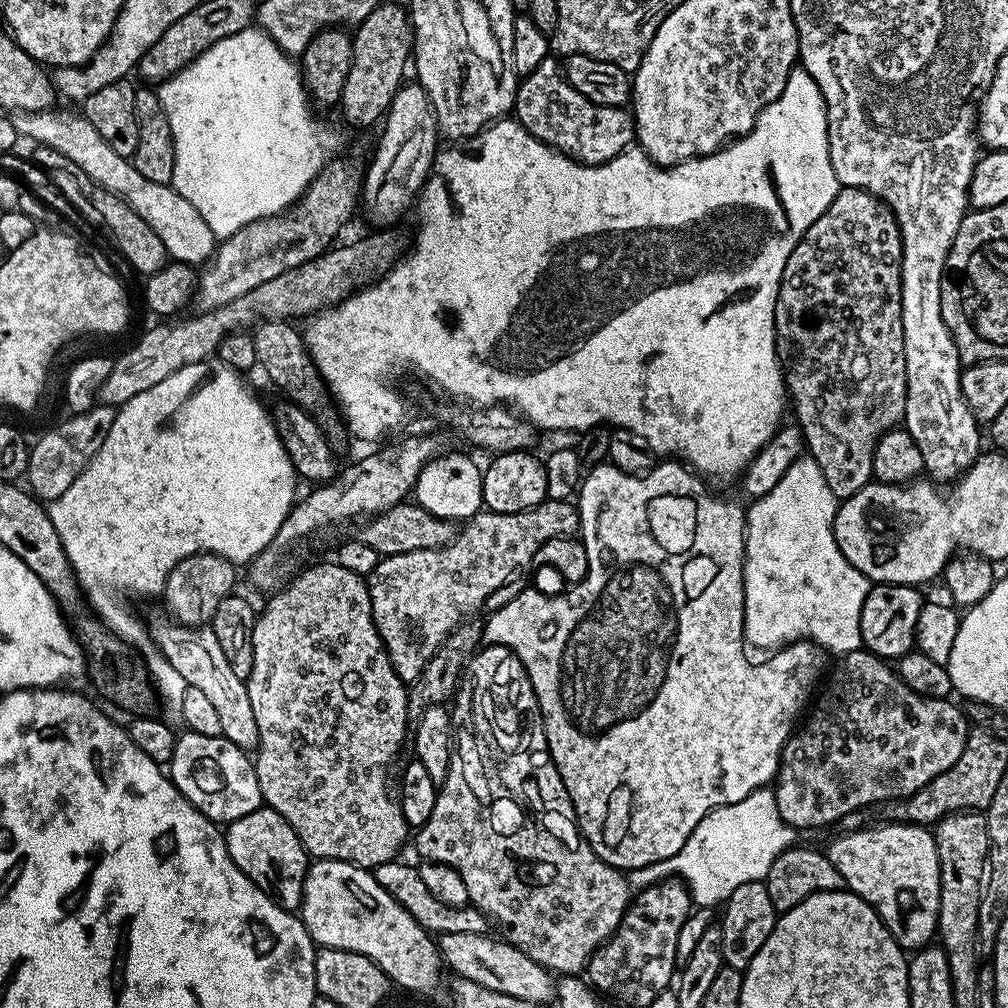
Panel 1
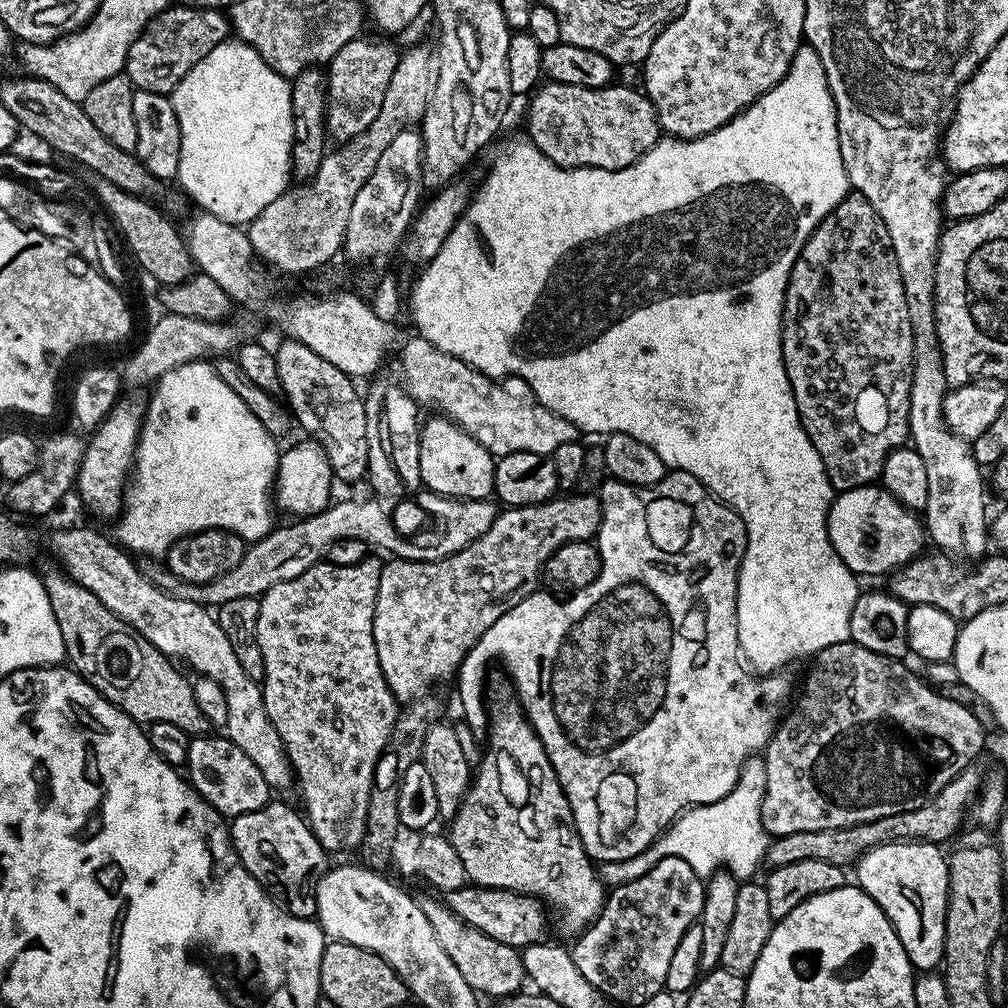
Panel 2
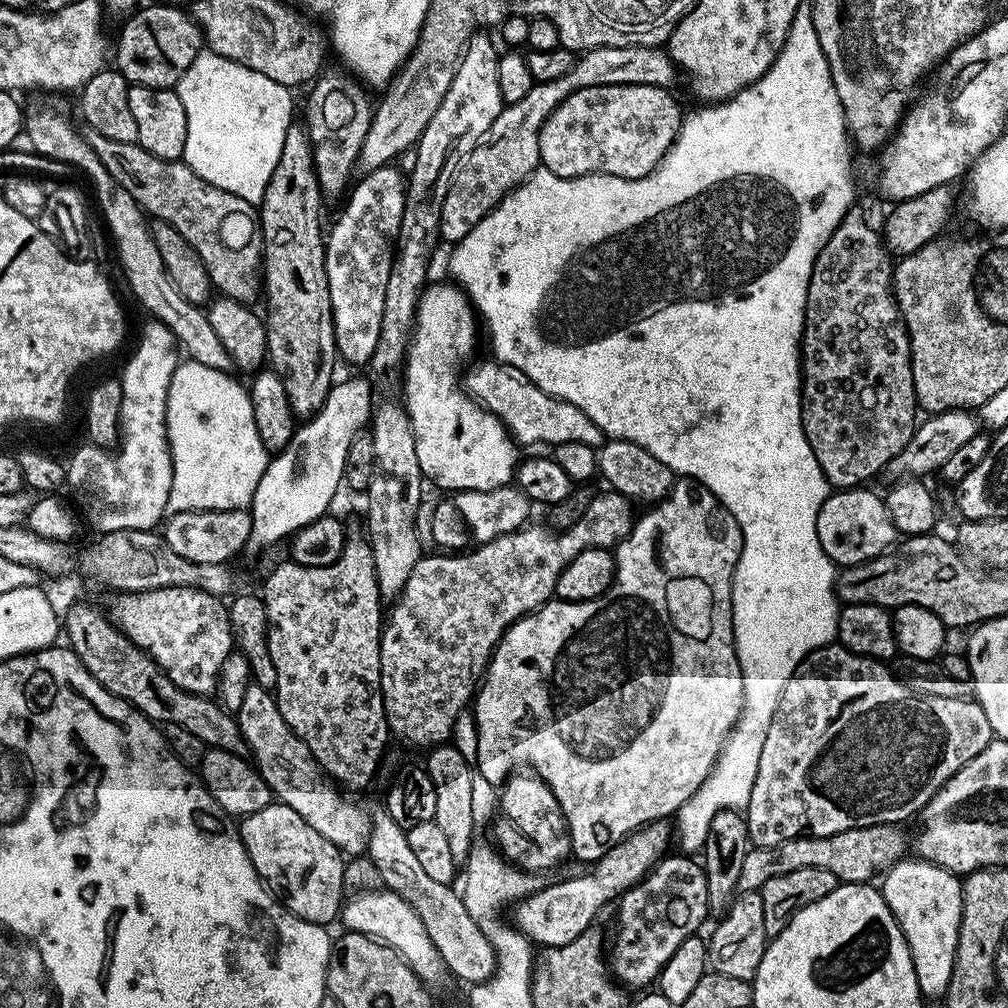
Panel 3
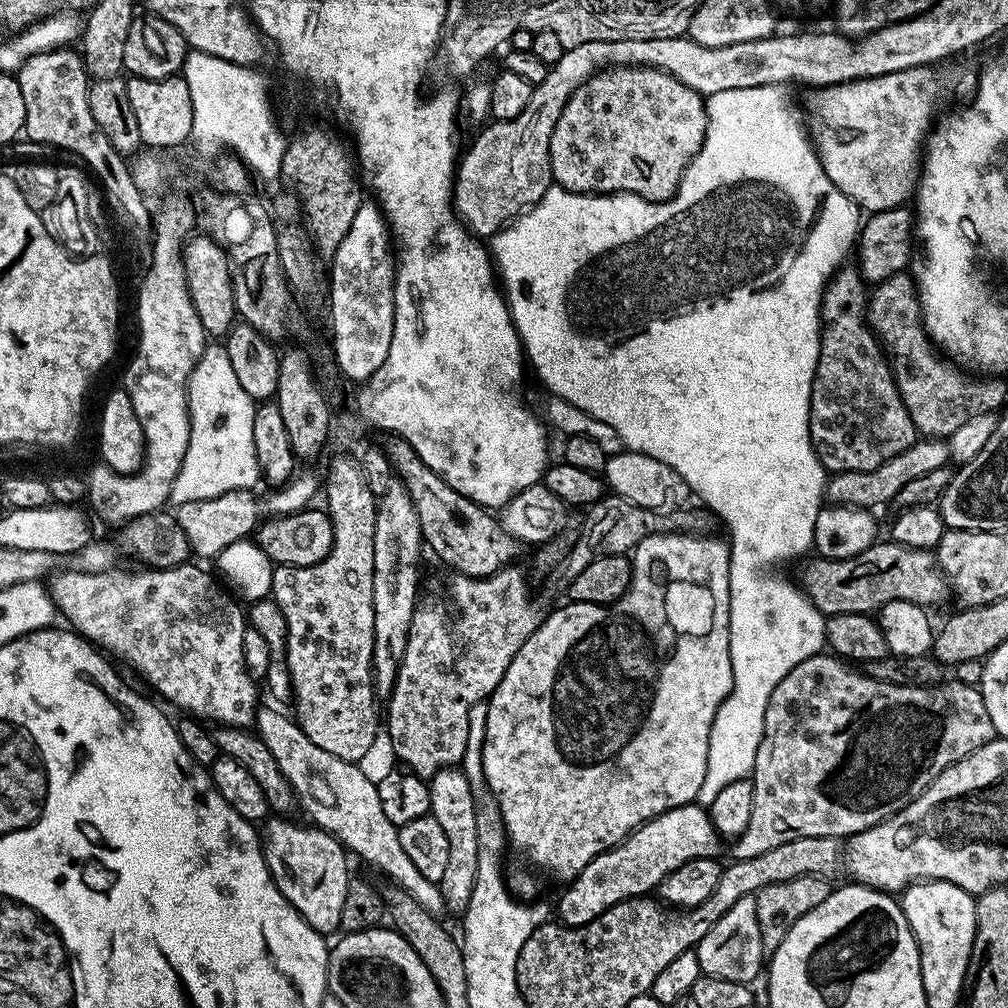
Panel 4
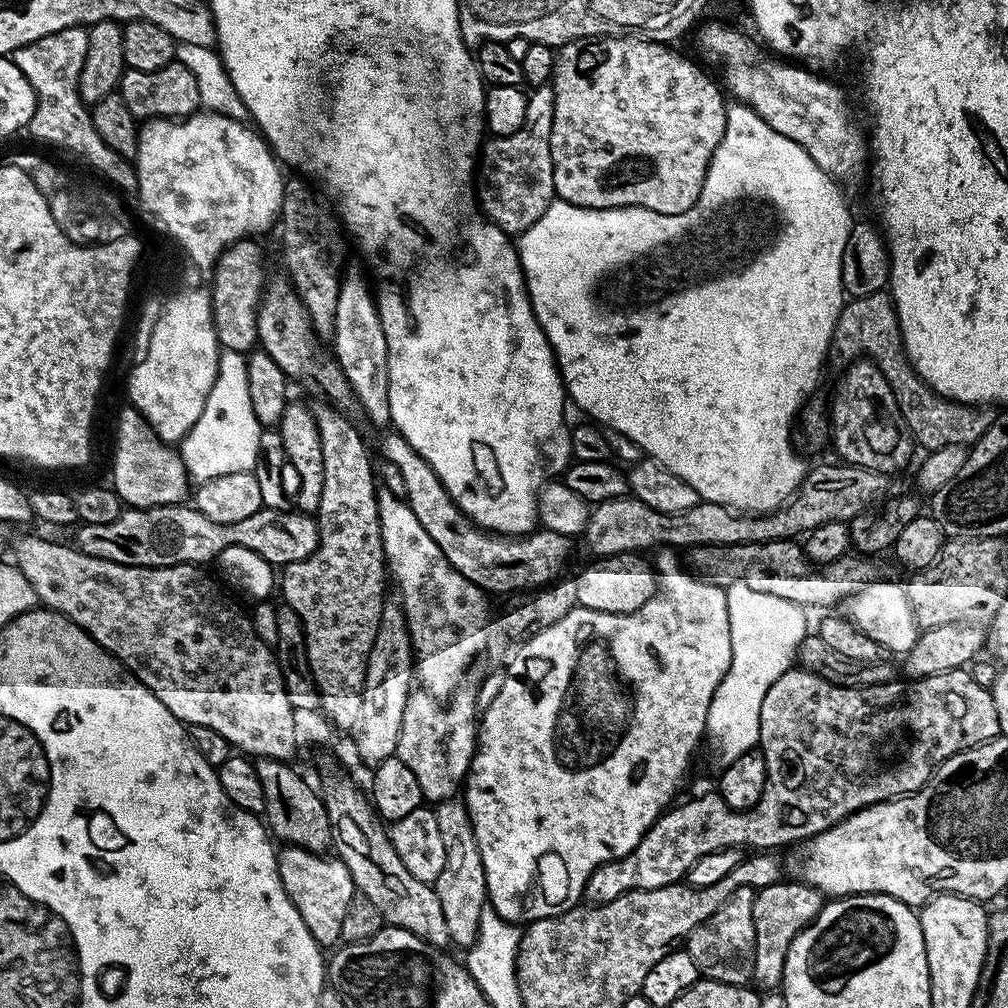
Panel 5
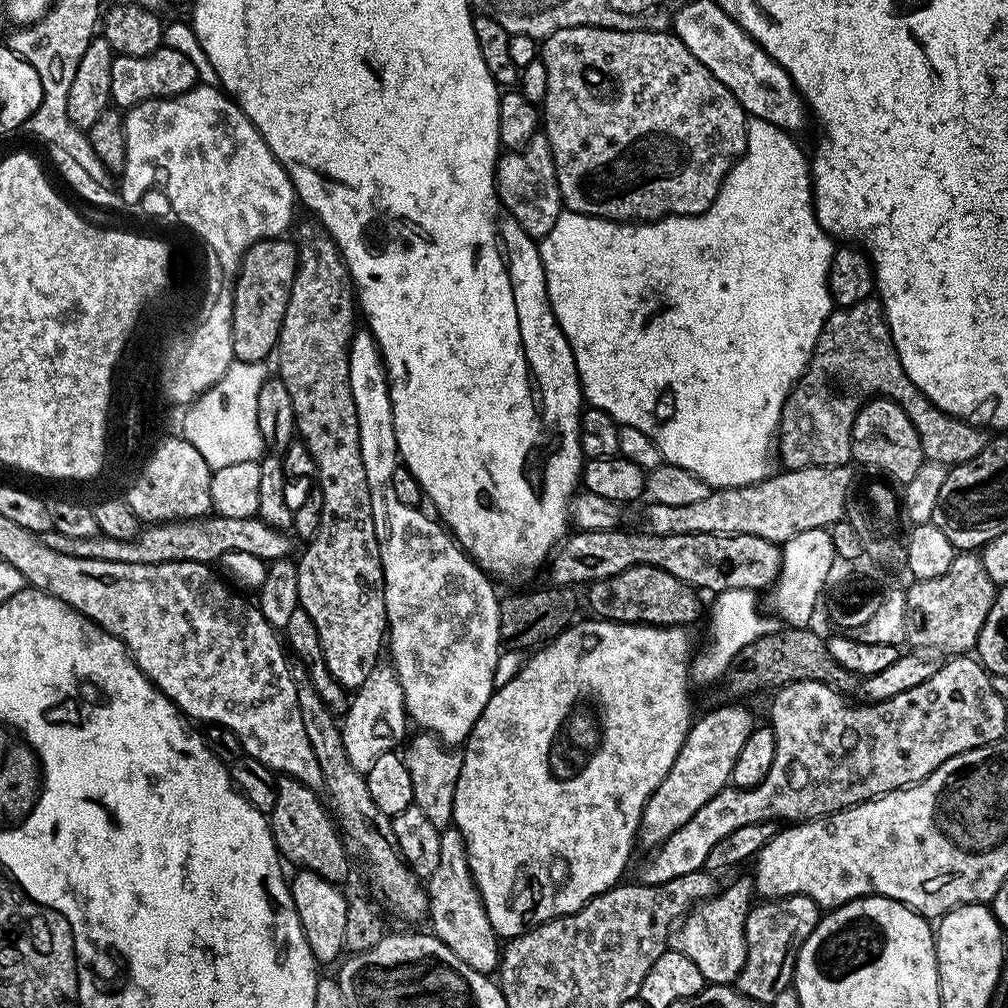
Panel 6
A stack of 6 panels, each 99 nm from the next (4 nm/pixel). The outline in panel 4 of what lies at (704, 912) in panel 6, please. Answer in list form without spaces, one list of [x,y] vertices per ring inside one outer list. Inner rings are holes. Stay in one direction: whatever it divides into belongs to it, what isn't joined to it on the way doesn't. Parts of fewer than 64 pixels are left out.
[[[755,896],[738,898],[718,922],[714,922],[714,930],[702,938],[695,946],[698,966],[701,973],[710,978],[722,978],[726,982],[738,982],[751,985],[752,980],[761,979],[762,969],[766,964],[766,954],[762,950],[762,934],[758,934],[758,906]]]

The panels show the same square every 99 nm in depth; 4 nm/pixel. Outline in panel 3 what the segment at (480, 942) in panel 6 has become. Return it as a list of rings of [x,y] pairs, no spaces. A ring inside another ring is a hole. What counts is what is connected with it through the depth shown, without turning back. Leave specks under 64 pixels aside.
[[[451,742],[440,744],[427,753],[426,767],[430,774],[430,782],[434,782],[434,822],[438,830],[446,838],[450,846],[450,854],[454,854],[454,862],[460,866],[468,859],[468,851],[472,849],[474,837],[478,826],[474,822],[472,808],[472,773],[473,765],[462,758],[456,745]]]

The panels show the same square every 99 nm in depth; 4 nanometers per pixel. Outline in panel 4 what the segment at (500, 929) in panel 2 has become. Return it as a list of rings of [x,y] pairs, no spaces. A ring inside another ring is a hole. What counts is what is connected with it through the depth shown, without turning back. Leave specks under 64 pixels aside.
[[[699,803],[683,804],[677,808],[666,810],[652,820],[645,822],[642,827],[635,828],[622,843],[598,854],[598,858],[591,860],[576,875],[576,879],[565,887],[568,889],[560,896],[559,923],[570,928],[577,928],[586,922],[594,922],[594,918],[598,918],[598,914],[602,914],[607,908],[613,908],[615,904],[621,904],[623,900],[647,897],[649,894],[655,893],[659,889],[660,883],[671,872],[678,870],[678,866],[690,862],[694,858],[715,857],[716,851],[720,848],[720,843],[722,843],[720,833],[712,825],[711,816]]]

